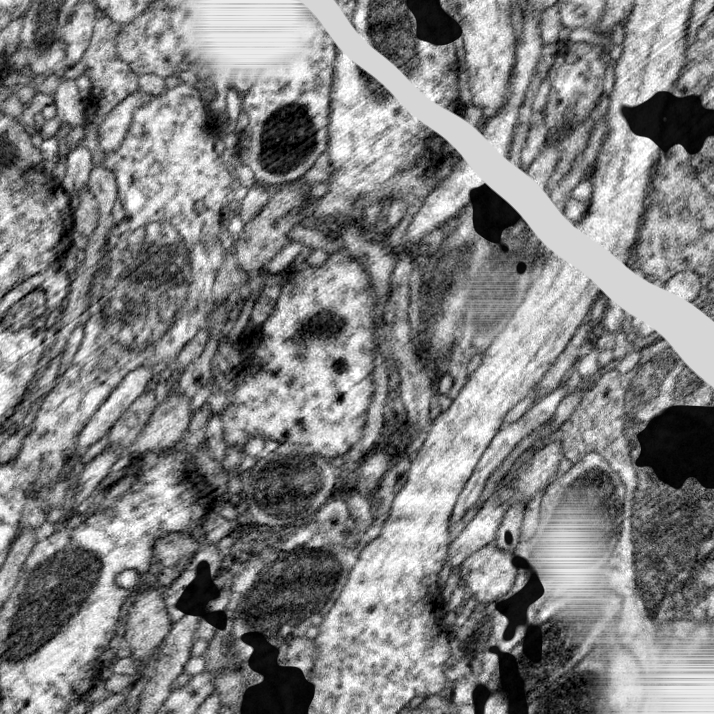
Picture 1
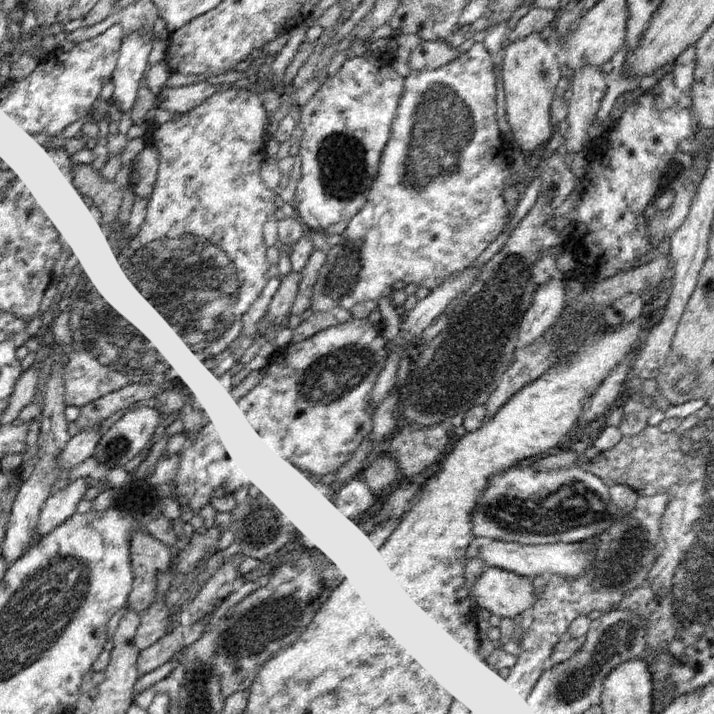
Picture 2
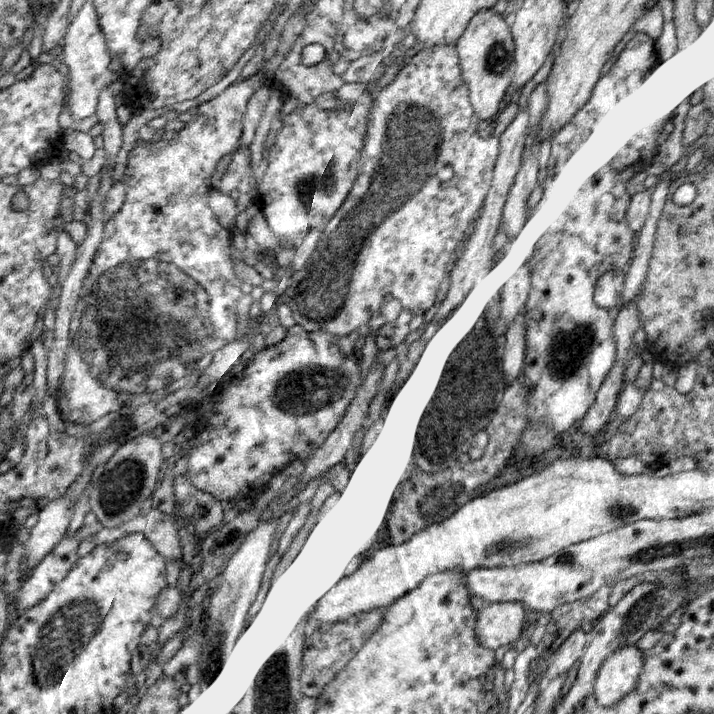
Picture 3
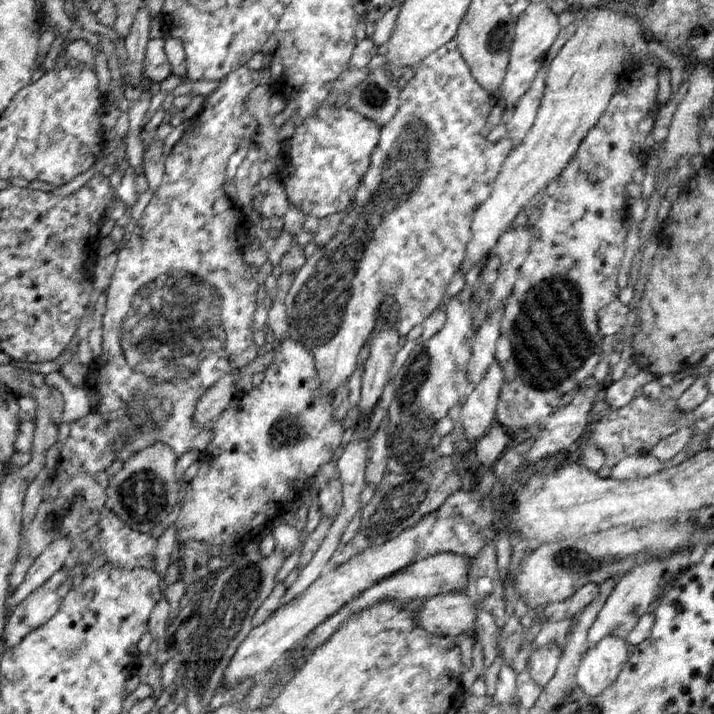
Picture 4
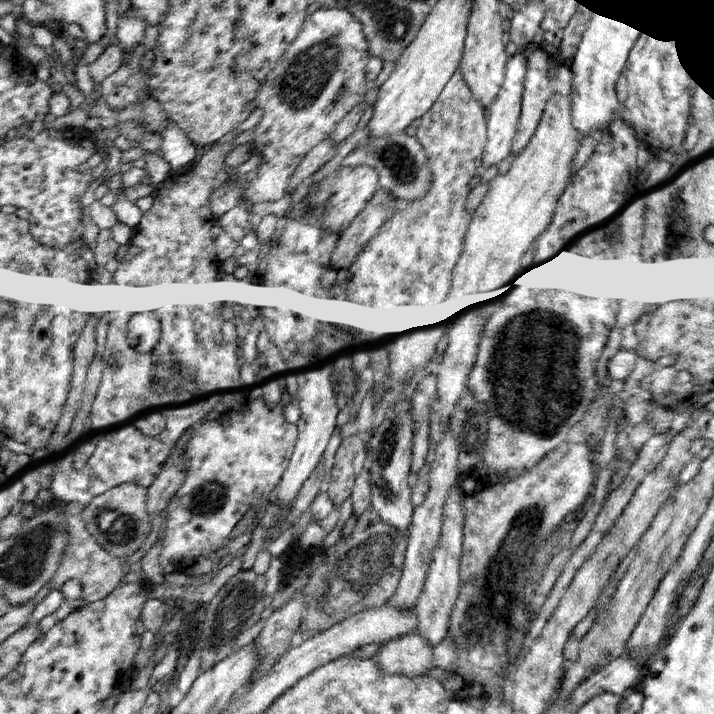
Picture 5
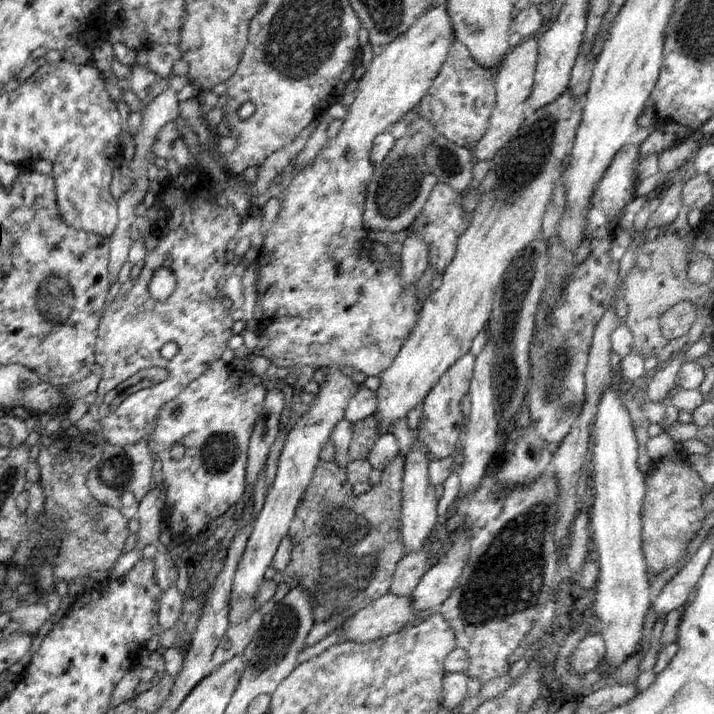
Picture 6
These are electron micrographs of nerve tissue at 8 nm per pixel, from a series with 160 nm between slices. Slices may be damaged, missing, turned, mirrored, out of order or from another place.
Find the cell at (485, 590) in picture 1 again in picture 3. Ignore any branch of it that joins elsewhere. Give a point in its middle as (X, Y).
(496, 627)

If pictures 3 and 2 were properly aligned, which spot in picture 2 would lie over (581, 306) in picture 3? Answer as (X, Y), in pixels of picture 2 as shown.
(598, 333)

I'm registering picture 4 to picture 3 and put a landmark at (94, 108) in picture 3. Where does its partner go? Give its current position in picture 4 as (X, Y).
(126, 102)

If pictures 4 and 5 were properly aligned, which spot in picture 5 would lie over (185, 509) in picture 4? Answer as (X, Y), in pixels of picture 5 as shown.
(172, 534)

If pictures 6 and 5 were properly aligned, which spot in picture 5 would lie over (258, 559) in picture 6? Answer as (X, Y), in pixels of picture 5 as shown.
(241, 590)

